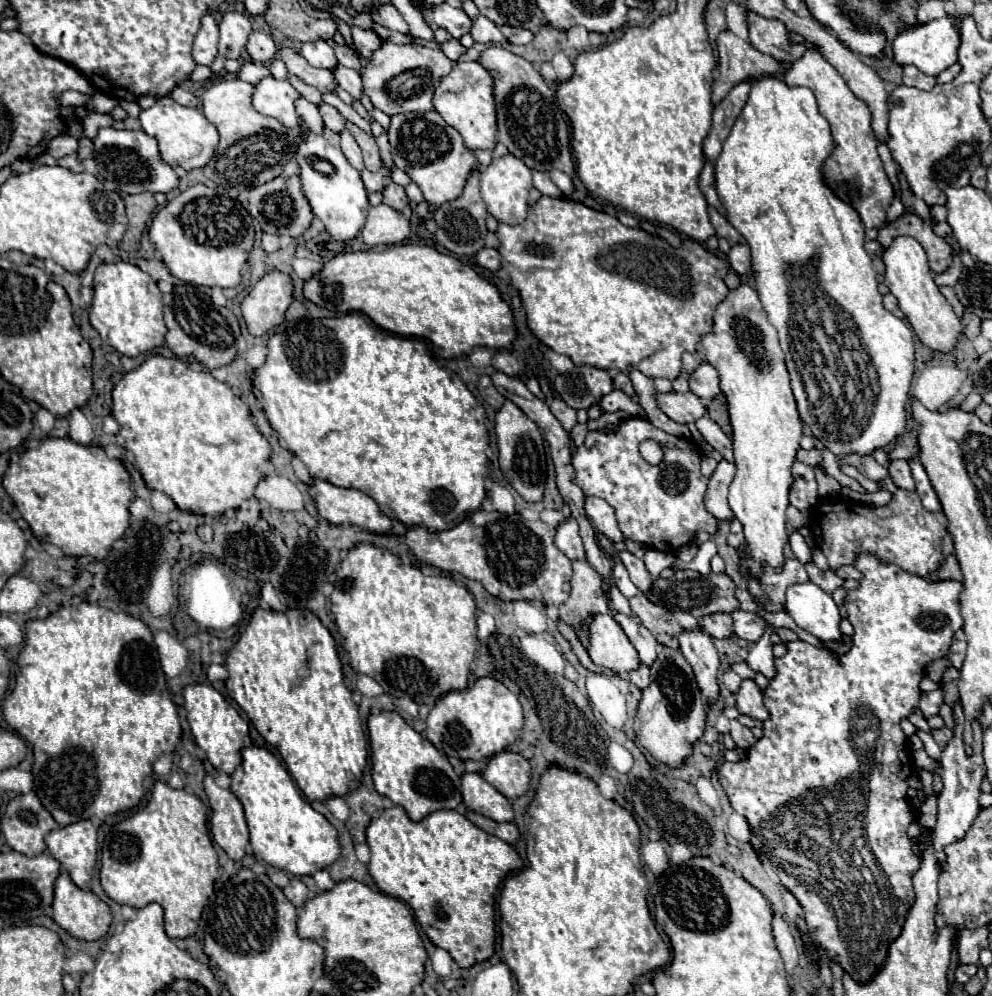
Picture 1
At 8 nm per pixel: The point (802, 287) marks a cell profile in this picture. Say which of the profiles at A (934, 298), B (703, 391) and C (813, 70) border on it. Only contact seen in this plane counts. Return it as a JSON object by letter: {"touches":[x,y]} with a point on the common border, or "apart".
{"A":{"touches":[909,326]},"B":"apart","C":{"touches":[832,150]}}

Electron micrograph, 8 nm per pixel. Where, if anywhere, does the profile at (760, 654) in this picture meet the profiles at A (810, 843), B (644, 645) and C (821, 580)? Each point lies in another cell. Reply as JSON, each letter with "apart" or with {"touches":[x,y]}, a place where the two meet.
{"A":{"touches":[775,670]},"B":"apart","C":"apart"}

